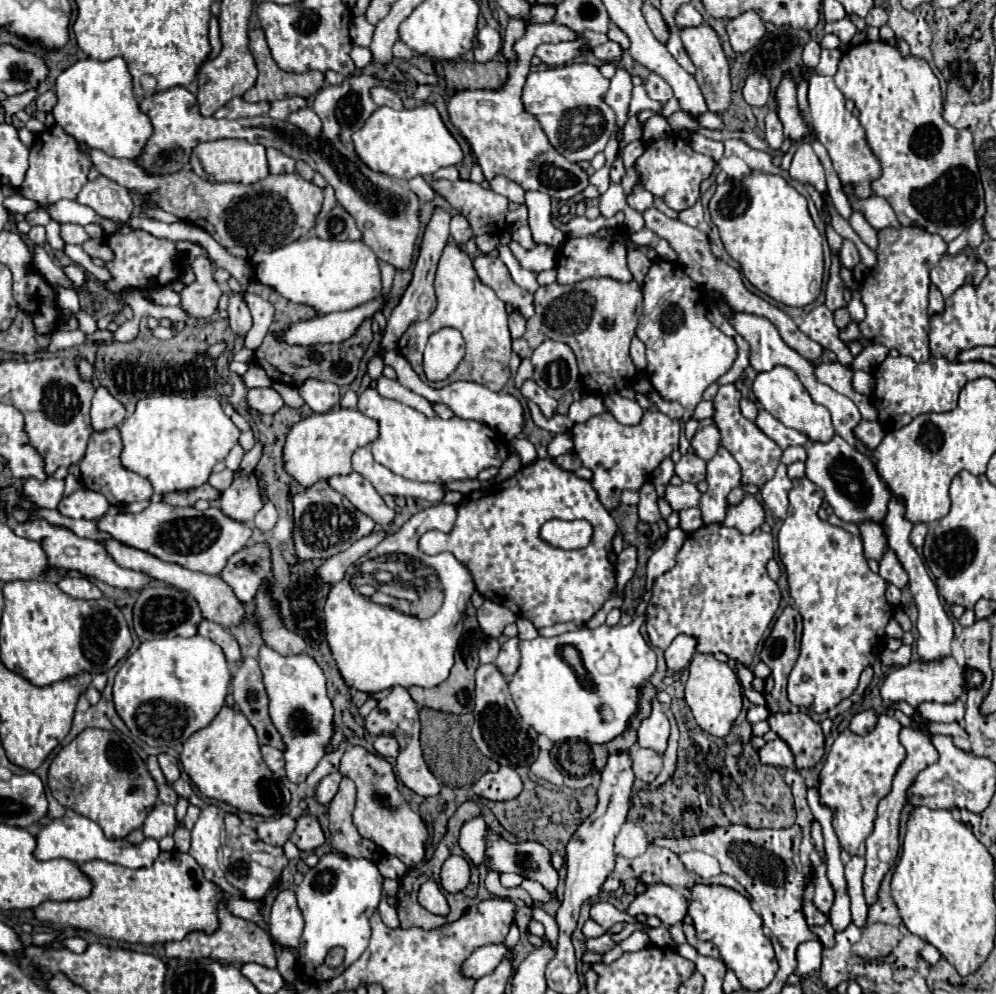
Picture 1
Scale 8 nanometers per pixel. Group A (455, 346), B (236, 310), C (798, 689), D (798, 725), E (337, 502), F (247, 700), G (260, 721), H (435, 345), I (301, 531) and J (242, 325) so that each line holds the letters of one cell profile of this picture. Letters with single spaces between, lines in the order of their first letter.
A H
B J
C
D
E I
F G

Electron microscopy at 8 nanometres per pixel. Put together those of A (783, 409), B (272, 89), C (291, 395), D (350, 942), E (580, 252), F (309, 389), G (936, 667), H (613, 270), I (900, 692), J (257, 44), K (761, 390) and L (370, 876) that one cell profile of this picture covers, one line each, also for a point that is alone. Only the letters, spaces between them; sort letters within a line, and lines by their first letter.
A K
B J
C
D L
E H
F
G I

